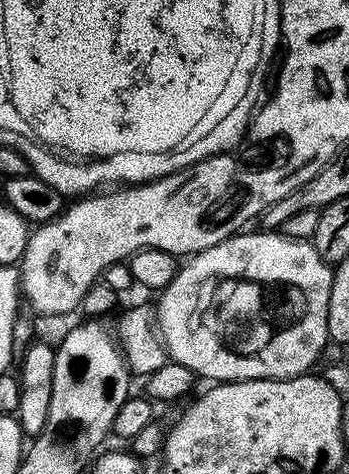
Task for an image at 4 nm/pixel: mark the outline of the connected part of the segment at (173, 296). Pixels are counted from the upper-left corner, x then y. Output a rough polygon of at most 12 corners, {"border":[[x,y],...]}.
{"border":[[234,233],[160,292],[168,358],[293,379],[329,343],[333,267]]}

